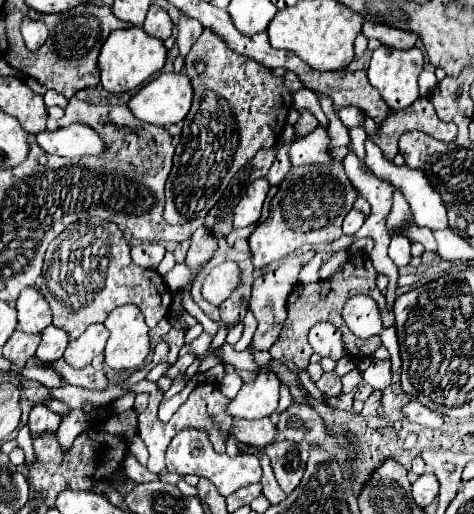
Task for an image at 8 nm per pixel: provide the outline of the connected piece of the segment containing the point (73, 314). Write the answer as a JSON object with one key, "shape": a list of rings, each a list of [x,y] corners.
{"shape":[[[84,217],[68,225],[62,237],[50,243],[44,257],[40,293],[50,305],[54,317],[52,325],[64,329],[72,339],[78,339],[86,327],[104,323],[108,313],[120,305],[132,303],[140,307],[148,327],[156,327],[172,305],[172,295],[162,275],[154,269],[138,267],[130,257],[130,247],[122,229],[100,217]]]}

